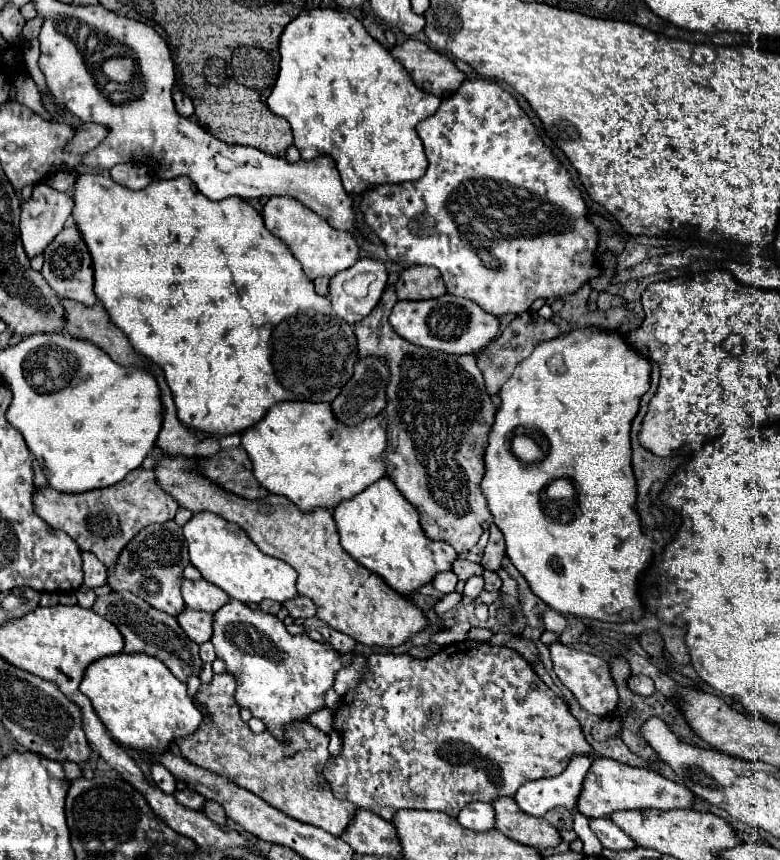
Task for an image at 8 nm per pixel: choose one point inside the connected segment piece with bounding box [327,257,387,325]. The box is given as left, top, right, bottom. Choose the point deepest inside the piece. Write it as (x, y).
(352, 307)

